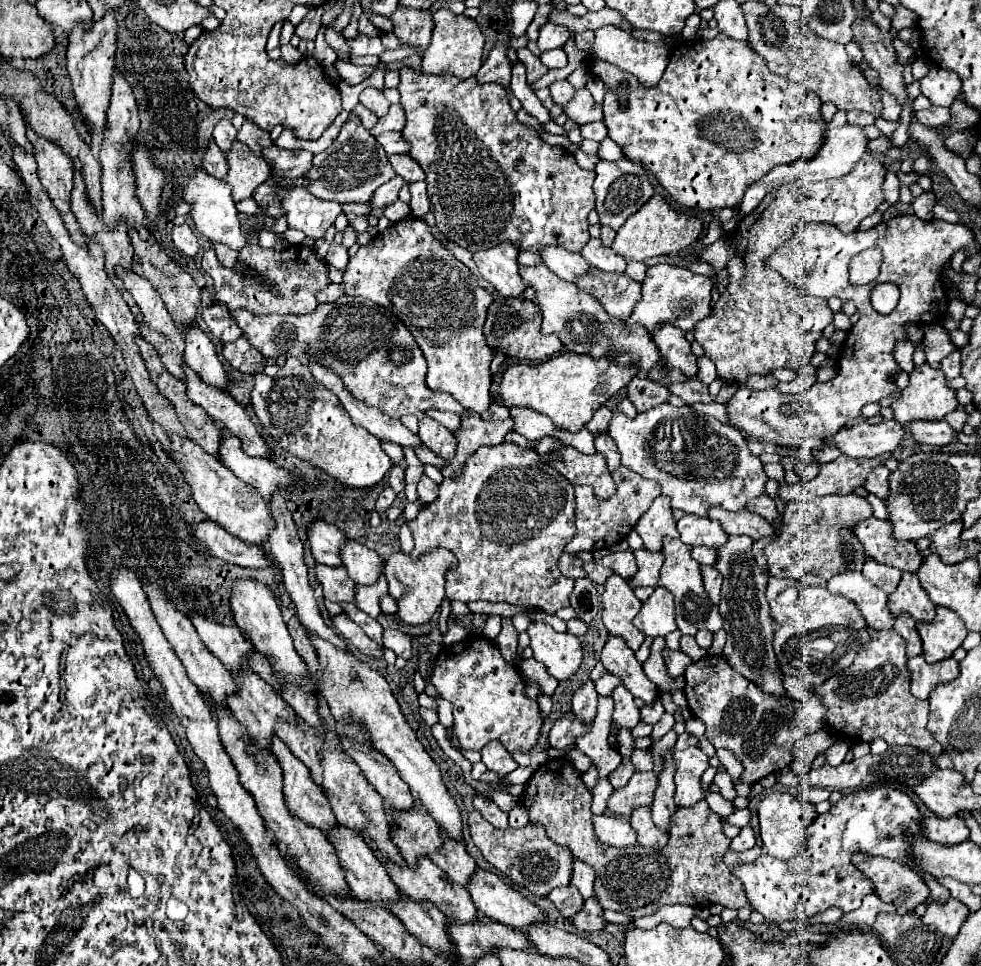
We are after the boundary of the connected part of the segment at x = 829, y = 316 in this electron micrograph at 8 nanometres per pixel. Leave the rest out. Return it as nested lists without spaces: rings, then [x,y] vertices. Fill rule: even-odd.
[[[865,153],[853,171],[839,179],[829,179],[829,181],[819,181],[819,183],[801,183],[801,181],[791,181],[785,183],[773,191],[769,191],[757,209],[749,215],[745,215],[737,223],[737,233],[733,237],[735,245],[735,255],[727,263],[729,271],[729,283],[725,291],[719,295],[719,301],[715,303],[711,315],[697,323],[695,327],[695,339],[697,343],[705,349],[705,355],[715,363],[717,367],[717,377],[725,383],[745,383],[749,375],[769,375],[775,369],[801,369],[807,365],[815,353],[815,343],[821,337],[823,329],[833,321],[833,311],[829,309],[827,299],[809,296],[804,291],[791,287],[777,271],[771,271],[765,265],[765,257],[771,255],[777,247],[781,247],[789,237],[791,237],[791,227],[795,223],[803,221],[825,221],[831,225],[837,225],[841,233],[853,233],[861,219],[867,215],[875,213],[877,207],[885,201],[883,195],[883,181],[885,181],[885,167],[883,163],[873,157],[871,153]]]

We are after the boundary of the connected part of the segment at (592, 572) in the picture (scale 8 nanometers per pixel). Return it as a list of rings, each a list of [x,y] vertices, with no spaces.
[[[589,561],[589,563],[583,563],[583,569],[585,569],[585,573],[587,573],[587,577],[593,581],[593,583],[597,583],[597,585],[603,585],[611,575],[613,575],[613,571],[609,571],[607,567],[601,567],[601,565],[597,565],[595,561]]]

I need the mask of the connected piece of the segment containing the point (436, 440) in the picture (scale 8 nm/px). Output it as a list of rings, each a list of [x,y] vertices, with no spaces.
[[[423,417],[419,421],[419,439],[437,457],[441,457],[445,461],[453,461],[457,441],[455,441],[455,435],[447,427],[443,427],[441,423],[437,423],[429,417]]]

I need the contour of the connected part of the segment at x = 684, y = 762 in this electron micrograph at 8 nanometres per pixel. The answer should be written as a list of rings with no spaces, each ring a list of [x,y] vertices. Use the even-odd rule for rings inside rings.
[[[691,747],[691,753],[673,751],[673,759],[677,763],[675,803],[677,807],[693,807],[697,801],[705,799],[701,775],[709,767],[709,757],[699,747]]]

